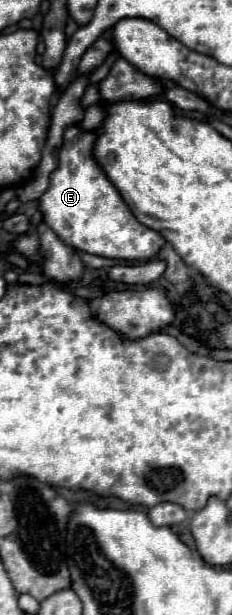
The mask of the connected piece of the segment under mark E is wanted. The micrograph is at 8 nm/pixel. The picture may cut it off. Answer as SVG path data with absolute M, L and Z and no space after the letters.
M76 125L66 127L58 151L58 167L50 175L48 189L38 199L44 223L66 245L78 251L124 261L150 261L166 241L160 233L148 229L132 215L118 189L100 169L92 151L96 137L96 131L84 131Z

